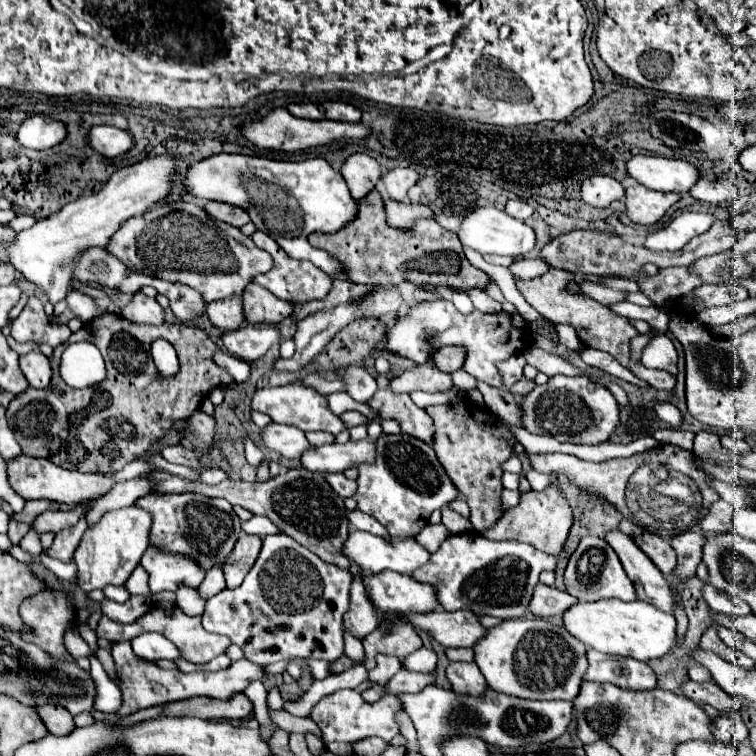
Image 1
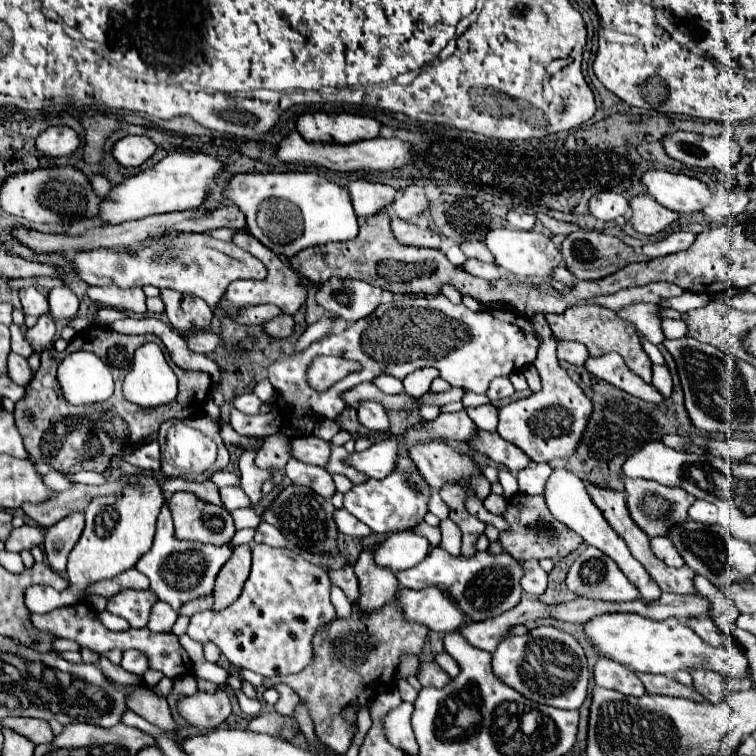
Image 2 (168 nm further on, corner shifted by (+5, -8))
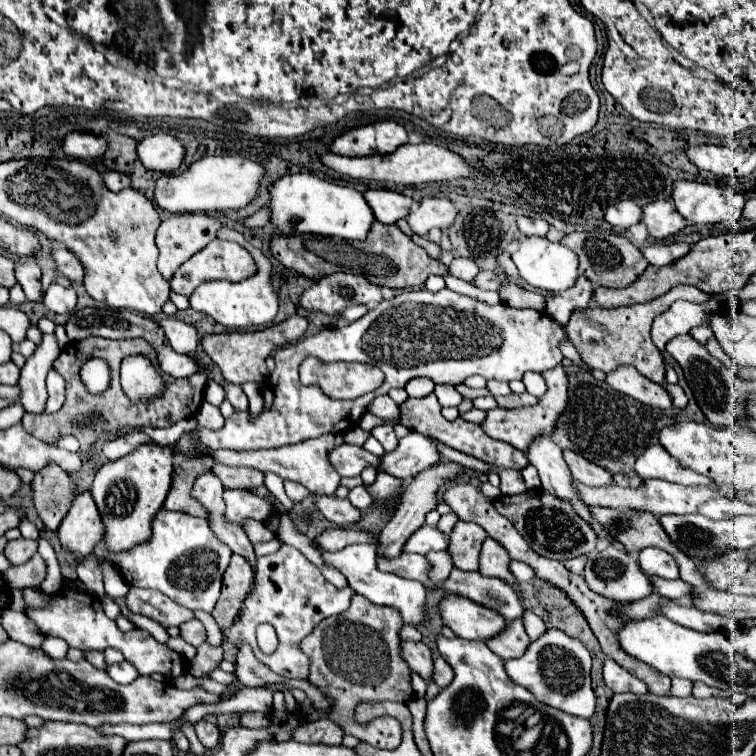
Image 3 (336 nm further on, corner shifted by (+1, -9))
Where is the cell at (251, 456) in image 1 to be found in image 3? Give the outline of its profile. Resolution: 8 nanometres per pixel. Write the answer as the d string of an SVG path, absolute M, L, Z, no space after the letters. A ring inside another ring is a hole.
M204 401L201 410L197 412L197 422L201 428L209 428L209 430L219 430L223 426L223 416L219 412L217 406L209 404L209 402Z

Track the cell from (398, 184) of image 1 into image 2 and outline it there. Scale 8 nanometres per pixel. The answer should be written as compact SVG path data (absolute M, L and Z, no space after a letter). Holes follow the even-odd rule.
M409 185L407 189L399 191L391 203L391 209L395 211L395 215L405 221L427 211L427 207L429 207L429 201L423 193L423 187L419 187L419 185Z

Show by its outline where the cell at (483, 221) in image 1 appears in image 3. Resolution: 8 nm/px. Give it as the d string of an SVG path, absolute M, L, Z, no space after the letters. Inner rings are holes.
M531 236L531 238L525 238L519 248L511 254L515 266L519 268L519 274L521 278L543 290L543 292L563 292L563 290L569 290L577 278L579 278L579 260L577 260L577 254L559 244L559 242L549 242L547 238L537 238L537 236Z

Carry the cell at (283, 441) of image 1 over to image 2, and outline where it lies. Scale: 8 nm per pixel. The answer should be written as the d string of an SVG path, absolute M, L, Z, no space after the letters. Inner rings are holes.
M315 435L293 437L289 441L289 445L291 445L291 457L301 461L301 463L323 467L327 463L327 459L329 459L331 443L315 437Z

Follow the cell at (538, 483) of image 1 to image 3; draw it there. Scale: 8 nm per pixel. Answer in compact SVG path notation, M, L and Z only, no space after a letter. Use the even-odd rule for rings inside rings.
M527 466L527 468L523 468L521 470L521 474L523 474L523 480L525 480L525 484L527 484L527 488L529 490L535 490L535 488L541 488L541 482L539 482L539 474L537 474L537 468L535 466Z

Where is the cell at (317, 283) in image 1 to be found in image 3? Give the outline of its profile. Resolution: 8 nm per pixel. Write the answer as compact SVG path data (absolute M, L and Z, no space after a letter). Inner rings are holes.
M221 226L217 230L217 238L219 240L229 240L229 242L237 242L241 246L245 246L245 250L253 256L255 264L257 264L257 274L247 278L247 280L241 280L241 282L227 282L227 280L207 280L203 284L199 284L193 294L189 296L189 302L191 302L191 308L195 308L197 312L203 312L207 316L211 316L215 322L227 326L229 330L247 330L247 328L253 328L253 326L263 326L267 322L271 322L275 318L275 312L277 312L277 294L275 290L271 288L271 282L269 282L269 276L271 276L271 262L263 256L261 250L257 250L255 246L251 246L245 236L235 230L235 228L227 228L227 226Z

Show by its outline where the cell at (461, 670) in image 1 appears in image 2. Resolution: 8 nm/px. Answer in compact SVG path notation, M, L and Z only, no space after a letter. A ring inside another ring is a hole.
M421 663L421 673L419 673L419 681L423 687L437 687L443 689L445 685L449 685L451 677L435 663Z

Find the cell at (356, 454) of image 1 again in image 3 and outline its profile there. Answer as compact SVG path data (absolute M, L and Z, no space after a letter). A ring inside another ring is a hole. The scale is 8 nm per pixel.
M413 430L405 438L401 438L395 452L383 454L381 470L405 480L405 478L413 478L425 468L435 466L439 460L441 454L437 450L435 440Z

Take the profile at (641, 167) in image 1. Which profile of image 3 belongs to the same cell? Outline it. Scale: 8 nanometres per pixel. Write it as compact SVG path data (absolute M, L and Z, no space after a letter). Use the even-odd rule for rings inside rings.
M679 180L673 184L673 202L683 218L695 224L739 222L743 216L745 196L719 186Z

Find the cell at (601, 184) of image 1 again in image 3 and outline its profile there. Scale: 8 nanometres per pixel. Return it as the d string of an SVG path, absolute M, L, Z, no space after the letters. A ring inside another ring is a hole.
M623 200L619 204L613 204L605 212L605 220L611 226L625 228L625 230L629 230L633 224L641 222L641 216L643 216L641 208L635 202L631 202L631 200Z

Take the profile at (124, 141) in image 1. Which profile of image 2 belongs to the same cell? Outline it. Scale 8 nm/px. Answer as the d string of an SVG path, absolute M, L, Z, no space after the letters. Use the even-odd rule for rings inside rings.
M127 135L123 139L119 139L113 149L111 155L117 163L121 163L123 167L139 167L141 163L145 163L151 155L155 153L155 145L149 137L139 137L139 135Z

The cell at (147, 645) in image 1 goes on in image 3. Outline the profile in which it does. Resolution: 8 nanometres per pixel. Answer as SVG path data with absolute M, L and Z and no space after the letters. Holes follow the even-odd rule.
M121 662L121 664L111 664L105 668L105 672L119 684L131 684L139 674L135 672L135 668L131 668L131 664Z

